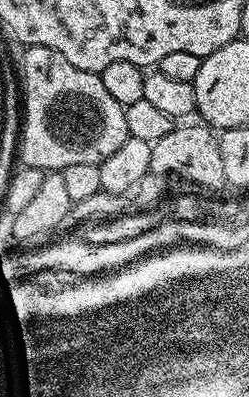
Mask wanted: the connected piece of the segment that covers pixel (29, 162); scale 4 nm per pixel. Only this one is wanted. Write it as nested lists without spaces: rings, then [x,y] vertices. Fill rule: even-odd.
[[[27,45],[21,52],[18,73],[22,76],[26,110],[22,113],[22,142],[18,153],[23,166],[61,171],[76,163],[101,165],[130,136],[128,123],[124,123],[124,106],[112,99],[99,74],[72,67],[60,51]]]

